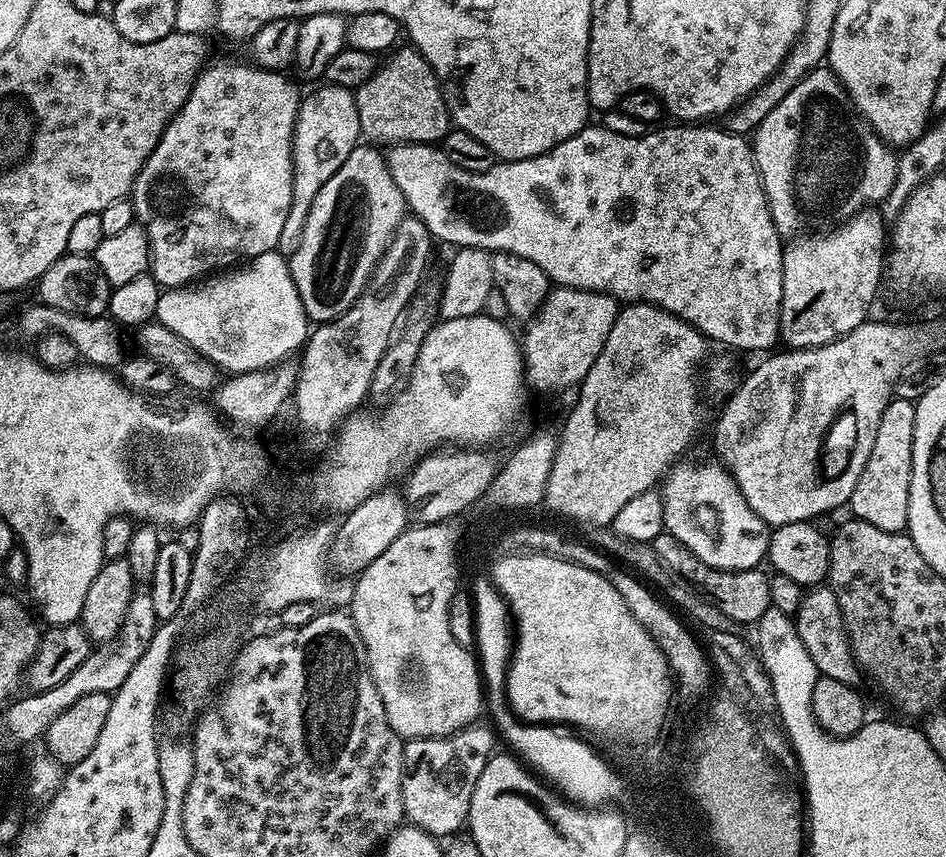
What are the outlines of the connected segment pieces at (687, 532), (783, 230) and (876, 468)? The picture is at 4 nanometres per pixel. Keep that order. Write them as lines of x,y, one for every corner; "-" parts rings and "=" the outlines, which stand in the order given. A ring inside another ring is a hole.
716,462
700,464
697,468
683,464
669,471
662,488
666,531
706,562
706,566
722,570
760,568
768,554
770,528
750,510
727,468
=
827,66
815,68
803,76
798,86
794,86
794,90
790,90
790,94
786,94
786,98
782,98
782,102
778,102
778,106
774,106
766,118
762,118
756,131
751,133
750,143
772,222
784,238
835,229
859,212
879,205
894,186
897,153
881,140
871,124
860,115
848,97
844,83
=
893,399
882,414
882,422
878,422
878,434
874,434
874,450
870,450
870,458
866,458
866,466
858,478
858,486
854,486
854,494
850,501
851,515
858,520
870,522
870,526
878,526
878,530
887,532
904,532
908,527
908,511
910,510
910,478
912,477
912,459
914,458
914,418
916,406
911,400

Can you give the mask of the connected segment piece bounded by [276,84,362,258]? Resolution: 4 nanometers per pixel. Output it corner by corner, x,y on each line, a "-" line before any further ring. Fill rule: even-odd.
321,85
322,88
301,99
299,114
292,138
292,190
290,213
282,226
279,246
276,249
285,258
291,258
302,242
306,218
309,217
310,206
317,197
318,190
337,172
338,167
346,162
353,150
358,146
362,133
358,122
358,110
355,93
340,86

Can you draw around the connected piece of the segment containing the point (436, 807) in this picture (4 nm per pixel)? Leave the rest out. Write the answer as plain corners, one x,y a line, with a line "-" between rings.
473,722
467,728
453,732
451,736
427,736
421,740
408,740
405,743
402,802
409,825
421,828
423,832
428,832
437,838
455,837
459,833
456,831
467,825
470,798
474,794
474,786
478,786
478,774
482,774
486,762
494,754
492,736
494,737
494,732
491,727
483,728
480,722

